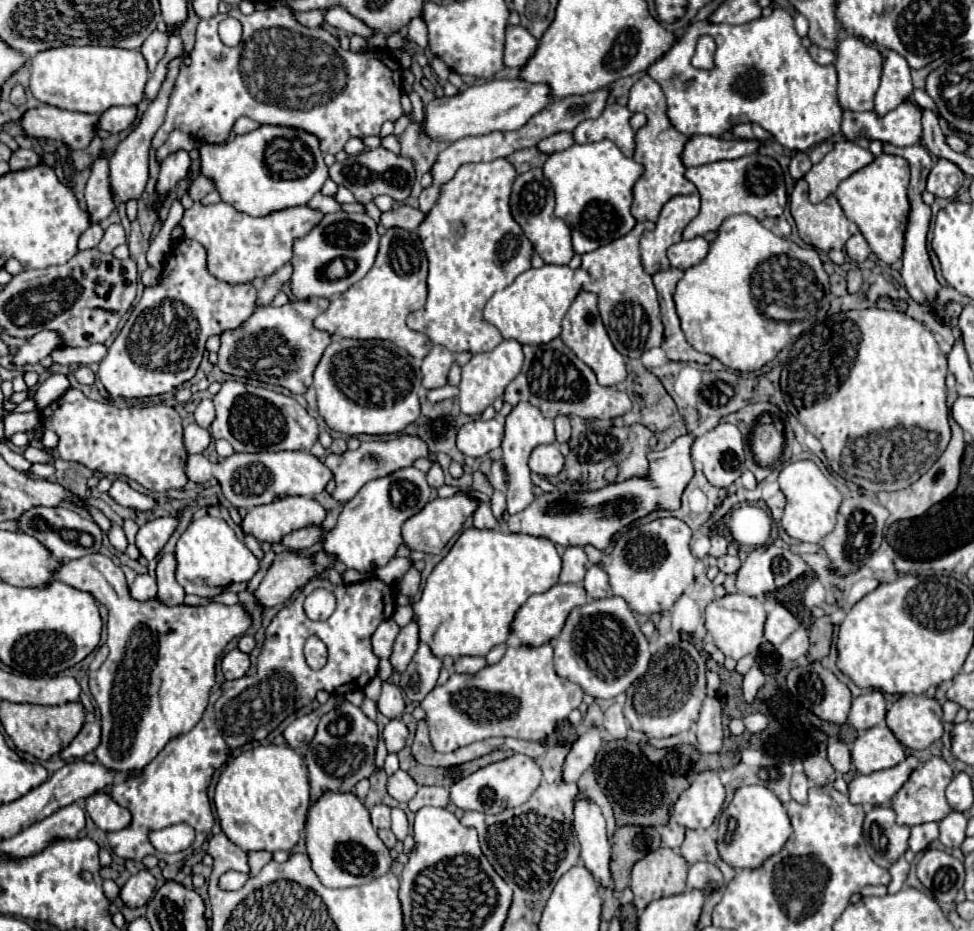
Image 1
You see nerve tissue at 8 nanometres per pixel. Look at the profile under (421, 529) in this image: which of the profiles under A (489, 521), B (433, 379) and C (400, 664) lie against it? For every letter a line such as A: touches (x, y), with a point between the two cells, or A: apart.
A: touches (477, 508)
B: apart
C: apart

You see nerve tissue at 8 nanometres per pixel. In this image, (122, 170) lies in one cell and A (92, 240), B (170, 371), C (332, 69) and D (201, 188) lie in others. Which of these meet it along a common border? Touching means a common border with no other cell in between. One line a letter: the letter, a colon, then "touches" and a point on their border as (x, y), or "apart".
A: apart
B: apart
C: touches (167, 105)
D: apart

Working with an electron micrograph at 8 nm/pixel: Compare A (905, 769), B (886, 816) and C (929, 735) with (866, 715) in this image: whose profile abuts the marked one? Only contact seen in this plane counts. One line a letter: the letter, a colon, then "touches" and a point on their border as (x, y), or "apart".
A: apart
B: apart
C: touches (886, 714)

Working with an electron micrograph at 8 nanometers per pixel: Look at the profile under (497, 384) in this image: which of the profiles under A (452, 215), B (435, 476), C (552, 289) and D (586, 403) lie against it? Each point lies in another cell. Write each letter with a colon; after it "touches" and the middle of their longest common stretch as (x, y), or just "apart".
A: touches (488, 350)
B: apart
C: touches (514, 340)
D: touches (518, 374)

